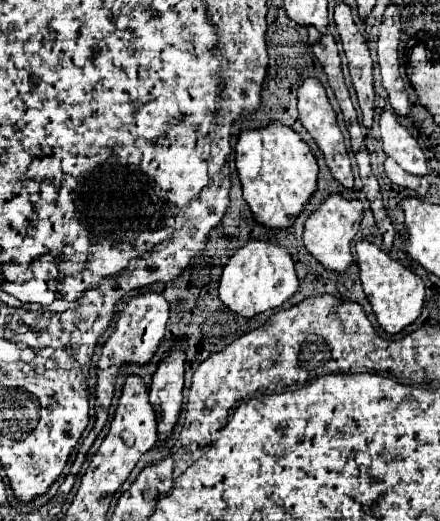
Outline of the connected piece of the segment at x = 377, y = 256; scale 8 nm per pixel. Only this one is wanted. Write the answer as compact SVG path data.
M366 239L358 241L356 255L358 255L358 267L360 267L360 281L378 317L378 323L388 333L398 333L406 325L414 323L424 305L424 281L416 273L412 273L408 267L404 267L400 261L392 259L386 251L382 251L372 241L366 241Z

